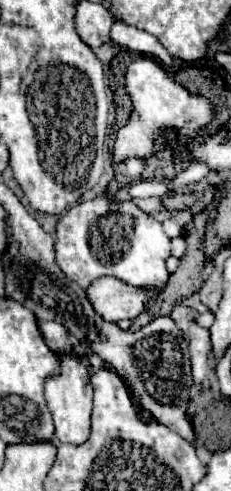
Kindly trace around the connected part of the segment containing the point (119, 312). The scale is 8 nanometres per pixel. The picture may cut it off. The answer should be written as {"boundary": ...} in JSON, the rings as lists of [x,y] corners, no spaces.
{"boundary":[[[98,278],[92,282],[92,286],[86,290],[94,310],[106,320],[106,322],[118,322],[122,318],[134,320],[138,318],[148,304],[158,296],[156,288],[140,290],[136,286],[128,286],[126,282],[120,282],[118,278]]]}

